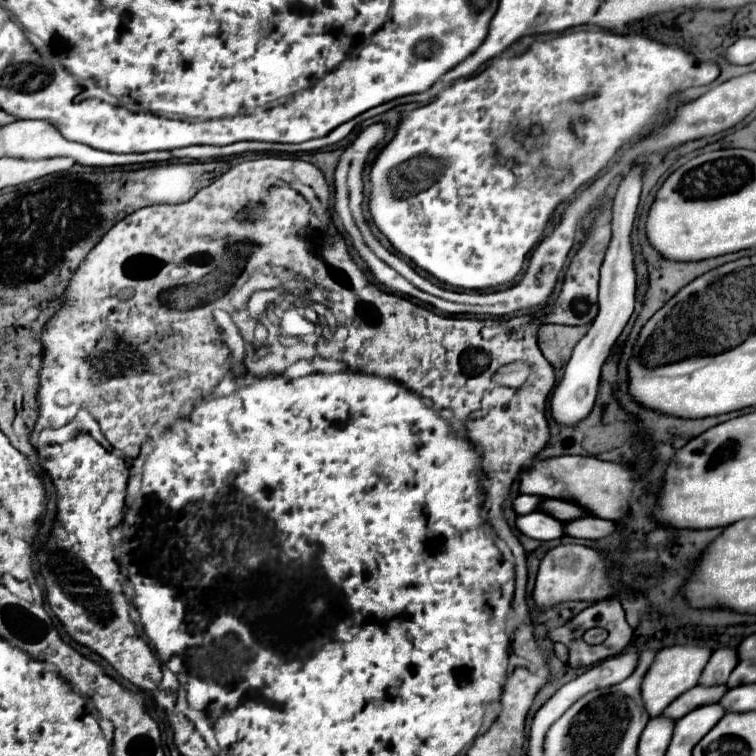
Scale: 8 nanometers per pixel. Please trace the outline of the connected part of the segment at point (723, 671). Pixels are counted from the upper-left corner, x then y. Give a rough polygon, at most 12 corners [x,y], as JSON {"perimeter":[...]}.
{"perimeter":[[732,648],[714,650],[698,684],[726,684],[738,664]]}

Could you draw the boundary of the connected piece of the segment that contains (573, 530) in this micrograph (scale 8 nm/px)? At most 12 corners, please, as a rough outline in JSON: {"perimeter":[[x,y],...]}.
{"perimeter":[[582,516],[564,524],[572,538],[600,540],[616,530],[616,524],[596,516]]}

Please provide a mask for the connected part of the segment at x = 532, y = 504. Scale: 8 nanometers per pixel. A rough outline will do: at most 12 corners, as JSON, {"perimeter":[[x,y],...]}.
{"perimeter":[[520,494],[512,508],[516,514],[530,514],[538,510],[540,496]]}

